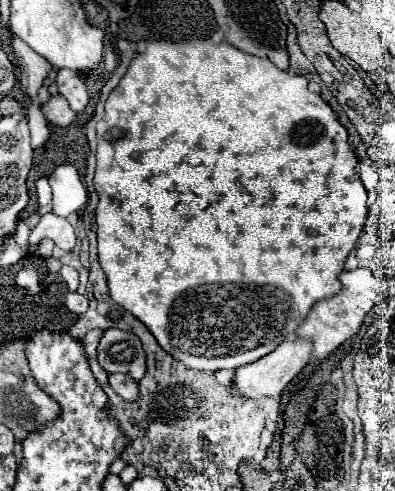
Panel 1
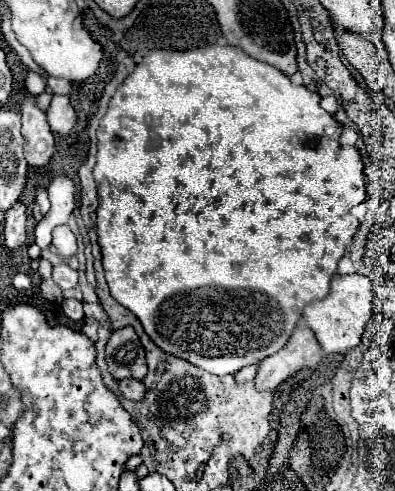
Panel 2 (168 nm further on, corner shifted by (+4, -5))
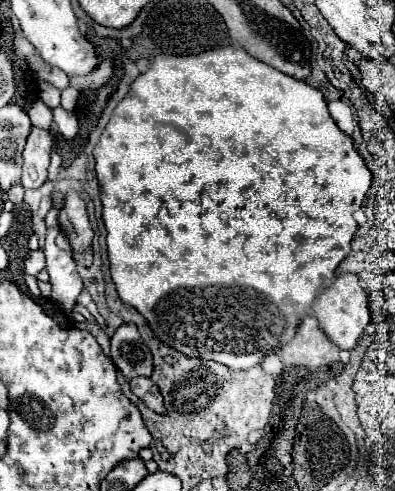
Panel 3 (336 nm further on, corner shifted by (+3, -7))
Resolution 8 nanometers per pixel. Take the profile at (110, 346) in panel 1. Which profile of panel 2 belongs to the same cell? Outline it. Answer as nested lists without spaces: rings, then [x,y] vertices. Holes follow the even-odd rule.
[[[124,326],[112,332],[106,346],[106,360],[116,380],[124,380],[128,376],[144,380],[148,372],[146,352],[132,326]]]

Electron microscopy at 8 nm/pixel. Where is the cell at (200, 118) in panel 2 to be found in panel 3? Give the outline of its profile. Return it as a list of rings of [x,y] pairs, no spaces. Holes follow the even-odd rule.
[[[219,46],[197,56],[155,56],[149,70],[135,78],[127,96],[115,106],[93,156],[101,186],[111,278],[121,302],[145,316],[163,344],[185,356],[213,360],[233,370],[247,370],[259,364],[269,352],[277,352],[293,340],[297,326],[305,316],[305,308],[311,306],[319,292],[333,280],[335,268],[351,252],[351,240],[357,230],[353,214],[363,206],[373,182],[365,164],[353,172],[353,138],[337,128],[323,94],[317,88],[259,62],[239,46]]]

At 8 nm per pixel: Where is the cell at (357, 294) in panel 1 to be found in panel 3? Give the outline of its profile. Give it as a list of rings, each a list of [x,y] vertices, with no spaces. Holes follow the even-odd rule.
[[[341,274],[335,278],[331,286],[327,286],[317,300],[313,302],[313,310],[317,314],[321,330],[327,334],[327,338],[337,344],[341,350],[353,350],[357,346],[359,336],[363,334],[365,326],[371,322],[371,310],[369,310],[369,290],[363,288],[359,278],[355,274]]]

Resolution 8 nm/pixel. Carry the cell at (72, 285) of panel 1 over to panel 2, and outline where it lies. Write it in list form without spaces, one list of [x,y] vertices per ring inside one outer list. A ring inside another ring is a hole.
[[[56,264],[52,270],[52,280],[62,288],[62,290],[70,290],[78,284],[78,272],[72,270],[68,264]]]

